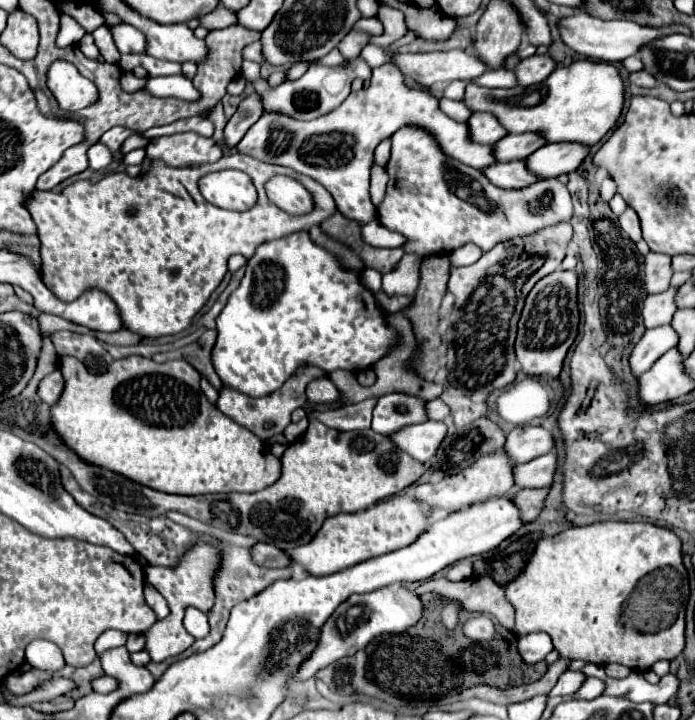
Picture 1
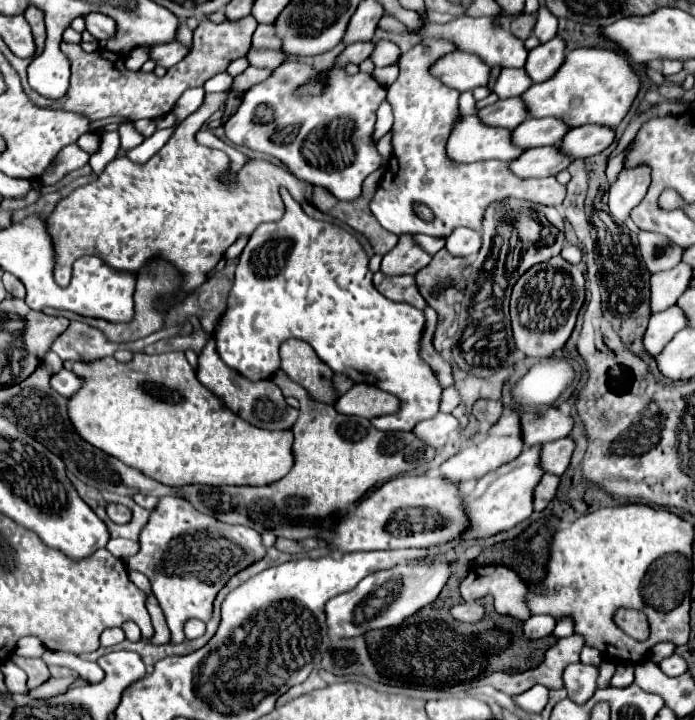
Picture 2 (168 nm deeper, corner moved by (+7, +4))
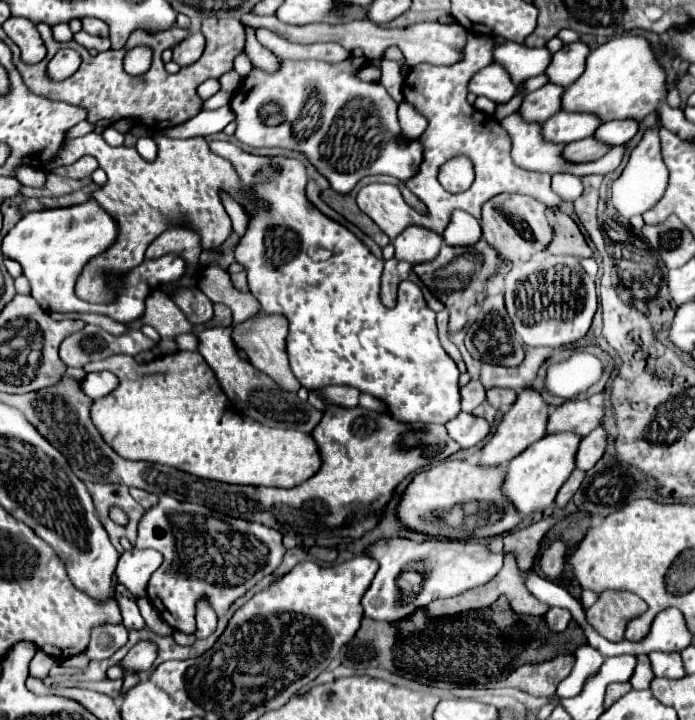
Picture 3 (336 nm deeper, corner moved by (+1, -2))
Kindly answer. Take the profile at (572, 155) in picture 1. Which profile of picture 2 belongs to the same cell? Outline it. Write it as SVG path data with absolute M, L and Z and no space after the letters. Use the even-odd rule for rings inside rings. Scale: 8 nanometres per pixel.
M583 125L569 129L561 143L557 143L559 153L569 159L585 159L601 153L613 141L613 131L599 125Z

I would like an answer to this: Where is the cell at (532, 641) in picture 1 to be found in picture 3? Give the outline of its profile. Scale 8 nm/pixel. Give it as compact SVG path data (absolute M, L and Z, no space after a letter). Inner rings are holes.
M551 607L545 615L545 621L549 625L551 631L565 631L565 627L571 621L571 613L569 609L561 609L561 607Z

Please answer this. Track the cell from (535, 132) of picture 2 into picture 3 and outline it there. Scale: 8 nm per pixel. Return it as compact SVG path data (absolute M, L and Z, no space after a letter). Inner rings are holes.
M559 111L551 119L543 123L545 139L553 143L571 143L577 139L585 139L597 131L603 121L595 113L573 113Z

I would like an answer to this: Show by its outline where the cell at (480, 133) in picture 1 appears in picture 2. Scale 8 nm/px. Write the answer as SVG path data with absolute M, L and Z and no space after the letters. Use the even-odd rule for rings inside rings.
M513 97L479 109L477 117L487 127L503 127L511 131L527 119L527 113L523 109L523 101L519 101L519 97Z

